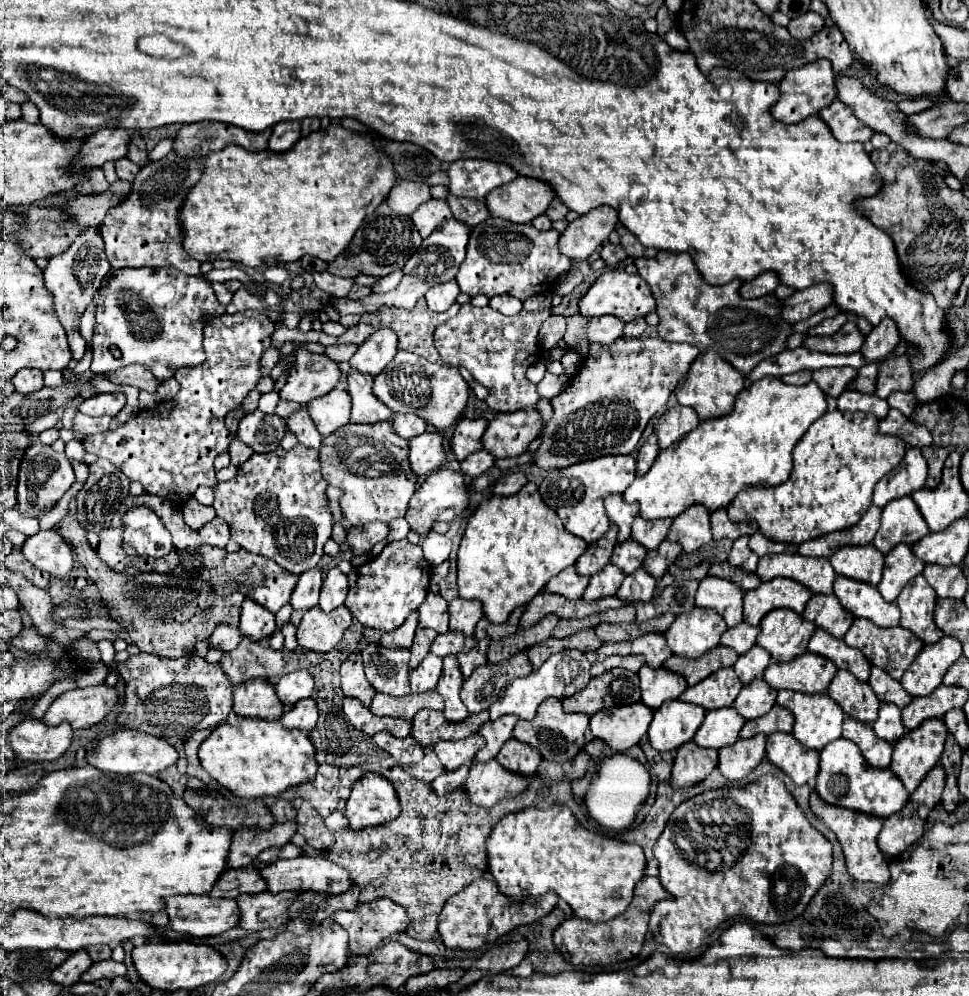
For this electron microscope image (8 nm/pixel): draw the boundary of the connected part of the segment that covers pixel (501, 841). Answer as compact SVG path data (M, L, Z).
M551 805L547 809L529 807L521 813L503 817L487 839L487 853L489 871L495 877L501 893L509 895L511 899L529 899L541 897L547 891L555 891L563 901L567 901L573 913L587 923L605 923L621 915L629 907L633 889L645 875L647 865L643 849L639 845L605 839L593 831L583 829L565 805Z

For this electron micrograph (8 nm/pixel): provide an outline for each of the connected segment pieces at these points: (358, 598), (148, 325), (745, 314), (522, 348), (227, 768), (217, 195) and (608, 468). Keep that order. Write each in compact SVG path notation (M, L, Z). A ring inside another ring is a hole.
M407 539L393 541L375 559L349 573L349 595L345 607L361 625L387 633L401 627L409 613L419 609L429 593L429 579L431 567L423 557L421 547L411 545Z
M125 267L121 271L111 271L107 285L99 287L99 297L97 297L97 307L95 307L95 333L93 333L93 361L91 361L91 371L93 373L105 373L105 371L115 371L119 367L127 367L133 363L141 363L153 371L153 375L159 381L171 379L177 369L181 367L195 367L205 361L203 353L203 327L207 317L219 317L225 313L225 307L217 301L211 281L205 275L185 275L173 267ZM121 291L133 291L137 297L123 297ZM111 347L117 347L121 351L121 357L113 357Z
M659 251L653 259L635 259L637 273L649 283L657 299L659 337L673 343L695 345L701 353L715 349L737 371L747 375L757 363L785 351L785 341L793 335L793 325L781 319L781 303L773 295L759 299L743 299L739 295L741 281L727 285L709 285L701 279L689 253Z
M471 303L461 305L459 313L449 319L447 323L439 325L435 329L435 347L443 359L443 363L453 363L457 367L465 367L473 379L477 379L483 387L489 389L489 397L485 399L485 403L497 411L497 413L513 413L519 409L537 409L537 401L541 399L541 395L537 393L537 387L525 377L525 371L531 363L535 363L535 359L539 359L539 327L541 323L549 317L549 311L521 311L517 315L501 315L497 311L493 311L489 305L487 307L473 307Z
M239 719L237 725L219 725L199 749L201 767L237 797L277 797L289 787L313 781L317 773L315 747L307 731L285 729L281 721Z
M329 125L327 129L319 129L315 133L311 133L309 137L303 137L297 141L297 145L285 153L273 153L273 151L257 151L257 153L251 153L251 151L245 151L243 147L237 147L237 145L229 145L217 153L209 153L207 159L205 159L205 171L199 179L199 183L195 187L189 189L189 195L185 195L185 203L181 205L181 229L183 229L183 247L185 251L197 259L197 261L215 261L215 259L229 259L229 261L237 261L241 265L247 265L247 267L259 267L259 265L265 265L265 267L271 267L271 265L285 265L285 263L293 263L293 261L299 261L301 257L305 255L311 255L311 257L319 257L323 261L333 261L339 253L343 253L343 249L349 245L349 241L353 239L355 231L361 227L365 215L373 213L381 203L383 199L387 197L389 189L393 187L395 183L395 169L393 169L393 163L391 159L375 149L373 145L373 137L371 135L357 135L357 133L351 133L347 129L343 129L341 125Z
M605 455L601 459L591 459L585 463L577 463L565 469L553 469L547 473L543 483L539 485L539 493L547 507L551 507L565 529L585 539L589 545L601 539L609 529L609 517L605 515L603 499L613 493L623 493L635 479L635 457L633 455Z

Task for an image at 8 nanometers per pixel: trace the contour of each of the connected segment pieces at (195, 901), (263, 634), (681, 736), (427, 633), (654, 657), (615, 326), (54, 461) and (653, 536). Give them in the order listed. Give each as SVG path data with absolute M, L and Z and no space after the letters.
M173 895L165 899L169 927L195 937L219 935L237 927L239 907L233 899L213 899L209 895Z
M247 597L243 603L243 609L241 609L239 631L253 641L261 641L261 639L271 637L275 633L275 629L277 629L275 615L271 611L265 611L265 607L257 605L255 601L251 601Z
M679 699L667 701L655 711L653 723L649 727L649 743L655 751L675 751L683 743L691 741L701 727L705 709L697 705L683 703Z
M417 629L415 639L413 639L413 647L409 649L411 651L409 669L415 669L425 659L425 655L429 653L429 647L431 647L435 637L437 637L437 633L433 629Z
M647 633L647 635L641 635L639 639L635 639L631 653L643 655L647 665L653 667L653 669L659 669L663 665L663 661L671 657L671 651L665 643L665 637L655 635L655 633Z
M603 315L591 319L585 327L585 337L589 343L613 343L615 339L623 337L625 323L613 315Z
M35 441L21 461L19 483L17 483L17 509L27 517L37 519L39 511L45 507L53 507L65 495L65 491L69 491L73 483L75 483L75 473L69 459L65 455L57 455L51 449L51 445Z
M637 515L635 521L633 521L631 539L651 551L651 549L657 549L657 547L665 541L669 527L671 527L671 521L669 521L669 519L645 521L645 519L641 519L641 517Z

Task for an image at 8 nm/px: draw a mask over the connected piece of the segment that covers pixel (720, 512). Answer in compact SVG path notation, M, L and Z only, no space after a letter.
M717 509L717 511L711 513L711 531L713 531L715 541L719 541L719 539L733 539L735 541L741 535L753 533L749 523L733 523L733 521L729 521L725 509Z

